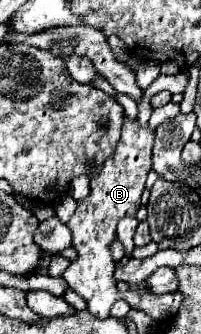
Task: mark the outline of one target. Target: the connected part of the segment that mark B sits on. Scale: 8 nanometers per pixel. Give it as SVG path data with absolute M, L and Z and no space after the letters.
M124 116L122 136L120 136L120 142L118 142L112 158L108 158L108 162L104 162L104 166L100 166L100 170L96 174L92 174L90 194L84 200L76 202L76 212L66 224L72 230L72 246L78 252L78 258L70 262L70 266L66 268L66 272L62 276L70 284L70 288L88 302L88 312L94 314L96 318L108 318L112 304L118 300L118 294L122 294L114 282L116 266L112 260L110 246L116 240L118 220L126 218L126 216L136 216L136 212L140 208L140 196L144 192L144 182L146 182L148 172L152 170L152 146L154 146L154 130L150 126L140 126L138 120L130 120Z

